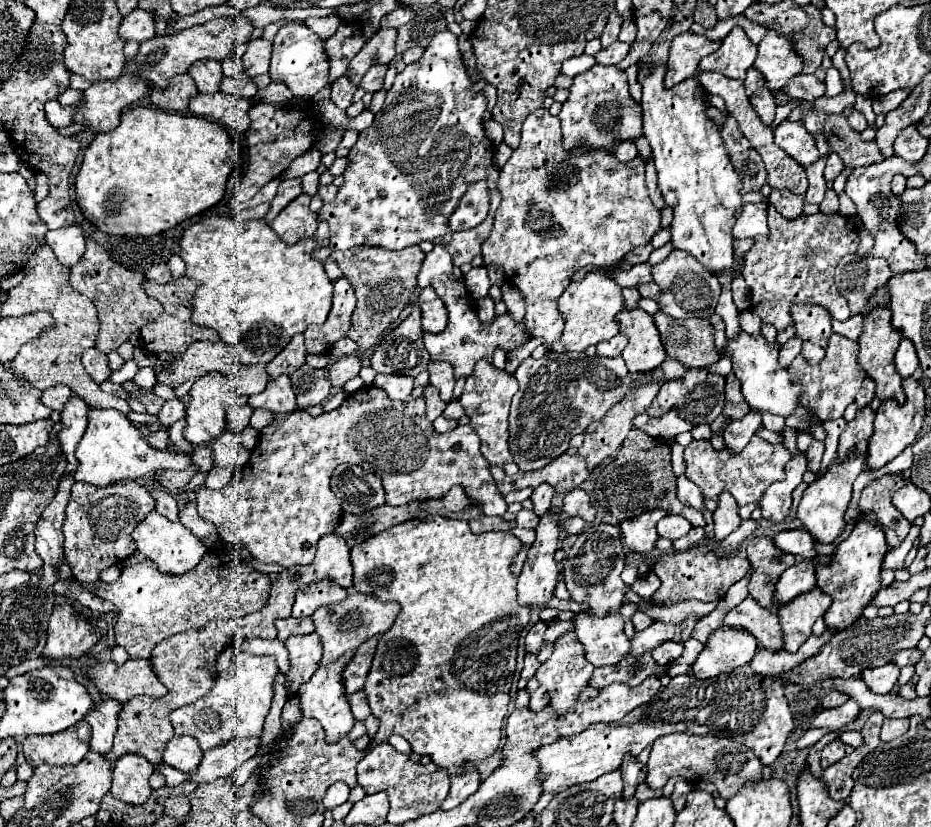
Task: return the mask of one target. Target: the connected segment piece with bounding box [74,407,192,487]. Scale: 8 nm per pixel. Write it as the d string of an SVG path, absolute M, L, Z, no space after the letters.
M94 407L88 411L88 429L76 447L76 459L80 461L80 467L74 473L74 479L100 487L112 485L122 479L138 479L158 469L180 471L192 463L190 455L180 455L172 449L160 451L150 447L140 429L132 425L124 413L118 413L116 409L94 409Z

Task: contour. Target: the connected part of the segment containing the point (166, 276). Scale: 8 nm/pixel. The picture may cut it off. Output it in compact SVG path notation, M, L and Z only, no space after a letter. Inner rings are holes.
M166 263L152 265L152 267L146 271L146 279L148 279L148 281L152 281L152 283L160 283L160 285L164 285L164 283L172 281L172 277L170 277L170 271L168 271Z

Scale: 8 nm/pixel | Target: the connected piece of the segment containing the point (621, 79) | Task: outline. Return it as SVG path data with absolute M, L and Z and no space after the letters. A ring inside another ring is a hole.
M592 65L588 71L574 77L570 85L570 97L562 103L560 111L562 133L566 141L566 149L578 145L586 139L592 147L602 147L612 153L612 145L620 139L636 139L642 135L642 107L632 99L628 91L626 73L616 69L614 65ZM626 109L626 115L620 115ZM598 113L602 119L598 121Z

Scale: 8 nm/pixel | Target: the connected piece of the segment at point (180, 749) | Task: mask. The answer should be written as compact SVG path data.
M174 735L164 749L164 757L162 761L166 765L172 765L184 773L190 773L198 767L202 759L202 749L198 747L198 741L194 737L188 735Z

